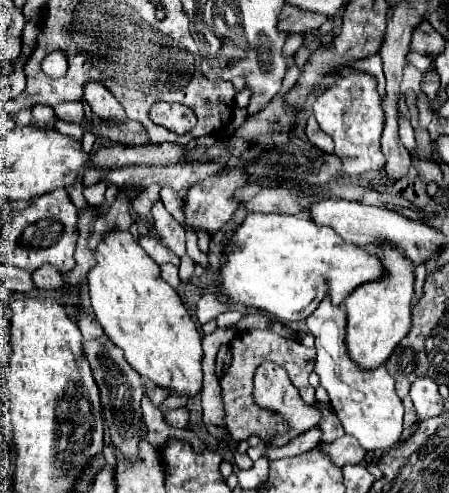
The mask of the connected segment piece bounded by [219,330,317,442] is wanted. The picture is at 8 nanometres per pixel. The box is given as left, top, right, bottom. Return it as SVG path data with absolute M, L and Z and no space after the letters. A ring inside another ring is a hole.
M247 330L247 332L239 332L233 338L231 356L233 356L231 366L229 366L227 374L219 380L219 384L221 384L221 398L223 398L223 408L225 408L223 422L227 426L227 432L235 440L247 440L249 436L257 436L267 442L269 438L275 438L277 434L285 434L285 430L289 430L289 424L283 422L285 418L277 418L277 414L273 414L271 410L261 410L261 406L257 406L257 402L253 402L253 374L255 374L257 366L265 360L271 360L277 364L305 366L305 402L307 404L317 402L315 388L309 384L309 374L313 372L313 362L315 362L313 348L307 348L297 340L283 338L269 330Z

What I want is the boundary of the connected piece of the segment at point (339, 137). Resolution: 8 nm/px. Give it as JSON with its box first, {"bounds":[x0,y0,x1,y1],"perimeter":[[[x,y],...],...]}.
{"bounds":[313,72,385,176],"perimeter":[[[351,72],[345,76],[333,78],[333,84],[329,84],[315,100],[313,100],[313,114],[325,134],[329,134],[335,142],[335,154],[341,158],[343,168],[347,176],[359,176],[367,170],[383,170],[385,168],[385,154],[381,150],[379,138],[383,130],[383,110],[381,110],[381,96],[377,92],[377,80],[371,74],[365,72]]]}

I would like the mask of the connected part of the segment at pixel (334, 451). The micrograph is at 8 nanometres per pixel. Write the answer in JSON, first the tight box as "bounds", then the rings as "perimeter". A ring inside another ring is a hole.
{"bounds":[321,434,365,466],"perimeter":[[[345,434],[341,436],[337,442],[331,444],[321,444],[321,450],[325,450],[325,454],[329,454],[331,462],[335,466],[345,466],[345,464],[359,464],[365,456],[365,450],[361,448],[361,444],[357,442],[357,438]]]}

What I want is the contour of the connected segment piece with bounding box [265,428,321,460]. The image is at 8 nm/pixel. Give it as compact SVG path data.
M311 428L311 430L307 430L301 436L297 436L295 440L291 440L285 446L269 446L269 450L265 452L265 456L269 460L283 458L283 456L299 456L299 454L305 454L305 452L313 450L319 442L321 442L321 432L317 428Z

